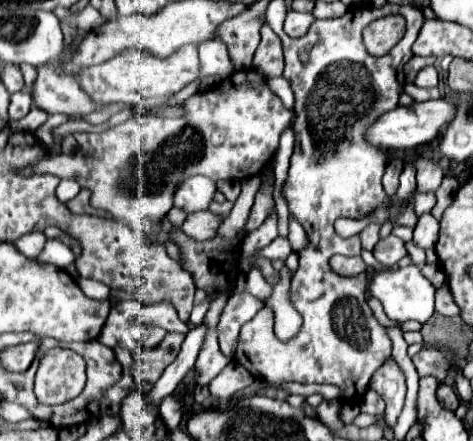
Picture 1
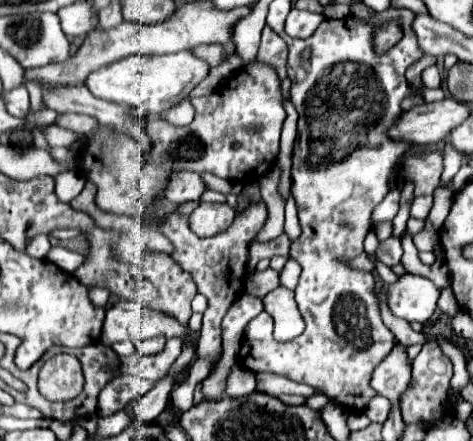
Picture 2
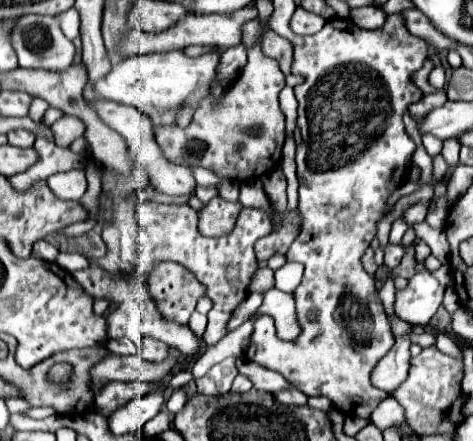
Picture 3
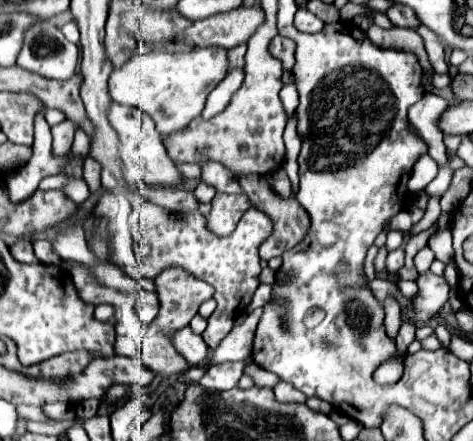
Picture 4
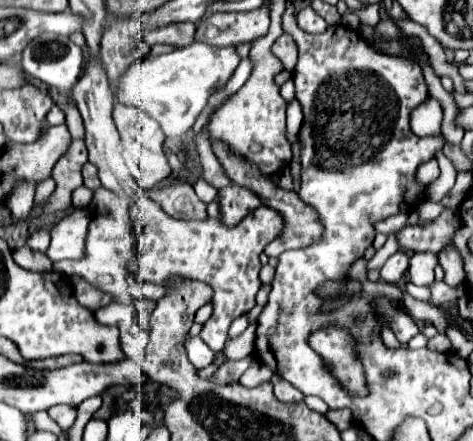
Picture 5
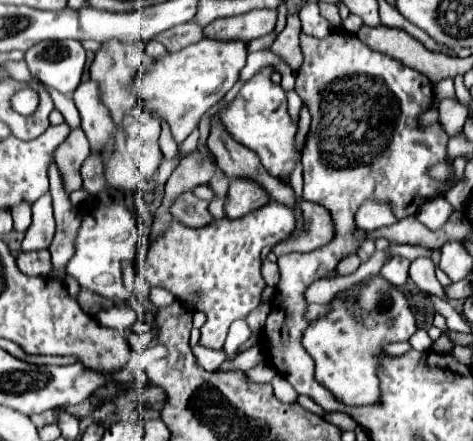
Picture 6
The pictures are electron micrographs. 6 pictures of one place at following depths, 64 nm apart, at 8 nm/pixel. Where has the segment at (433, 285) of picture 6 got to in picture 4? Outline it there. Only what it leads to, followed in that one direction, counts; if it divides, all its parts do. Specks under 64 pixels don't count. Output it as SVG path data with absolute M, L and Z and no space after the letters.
M424 246L424 248L422 248L418 254L416 254L416 258L414 258L416 270L418 270L418 272L428 272L428 268L430 268L432 260L434 260L434 256L432 256L432 250L430 250L428 246Z

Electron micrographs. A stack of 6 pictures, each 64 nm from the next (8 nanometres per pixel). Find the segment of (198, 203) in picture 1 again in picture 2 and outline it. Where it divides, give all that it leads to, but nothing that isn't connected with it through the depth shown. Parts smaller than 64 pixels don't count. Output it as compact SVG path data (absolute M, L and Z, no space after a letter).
M174 172L170 176L168 188L166 188L166 198L174 204L184 204L184 202L200 202L202 194L206 192L206 184L200 174L196 172Z

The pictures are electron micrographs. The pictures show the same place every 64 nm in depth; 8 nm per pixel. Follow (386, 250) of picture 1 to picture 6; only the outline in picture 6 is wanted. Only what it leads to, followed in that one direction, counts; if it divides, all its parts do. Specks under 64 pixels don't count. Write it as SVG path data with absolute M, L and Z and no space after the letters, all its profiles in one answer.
M392 256L380 270L380 276L386 278L390 284L394 286L404 286L406 280L410 278L408 276L408 266L410 266L410 260L406 258L400 258L400 256Z

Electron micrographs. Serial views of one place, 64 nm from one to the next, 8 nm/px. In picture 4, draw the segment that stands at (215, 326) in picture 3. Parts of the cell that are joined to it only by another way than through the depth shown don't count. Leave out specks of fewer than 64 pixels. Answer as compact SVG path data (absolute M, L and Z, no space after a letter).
M136 198L130 202L134 206L134 210L132 210L132 234L134 234L134 254L136 254L136 260L140 264L140 268L138 268L140 276L154 278L156 272L168 268L168 264L178 264L186 272L196 276L198 280L208 282L214 288L214 300L218 302L218 306L212 312L212 316L208 318L202 338L208 344L208 348L216 348L220 344L220 340L232 330L232 320L250 304L250 298L260 284L258 282L258 274L260 274L258 246L272 234L272 220L268 220L268 216L264 216L264 212L260 212L256 208L248 208L244 212L244 216L240 218L236 230L230 236L220 238L220 236L212 236L208 232L208 228L204 228L204 216L198 210L176 214L176 212L162 208L162 206L150 206L148 202L144 202L144 198Z

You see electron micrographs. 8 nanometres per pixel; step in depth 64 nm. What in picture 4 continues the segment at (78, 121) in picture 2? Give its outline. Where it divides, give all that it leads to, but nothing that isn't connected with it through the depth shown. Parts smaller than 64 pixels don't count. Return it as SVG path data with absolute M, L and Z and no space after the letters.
M62 120L60 124L52 126L52 138L54 138L54 154L56 156L62 156L62 154L68 154L70 152L70 146L72 146L72 140L74 140L74 132L76 132L76 124L72 120Z

